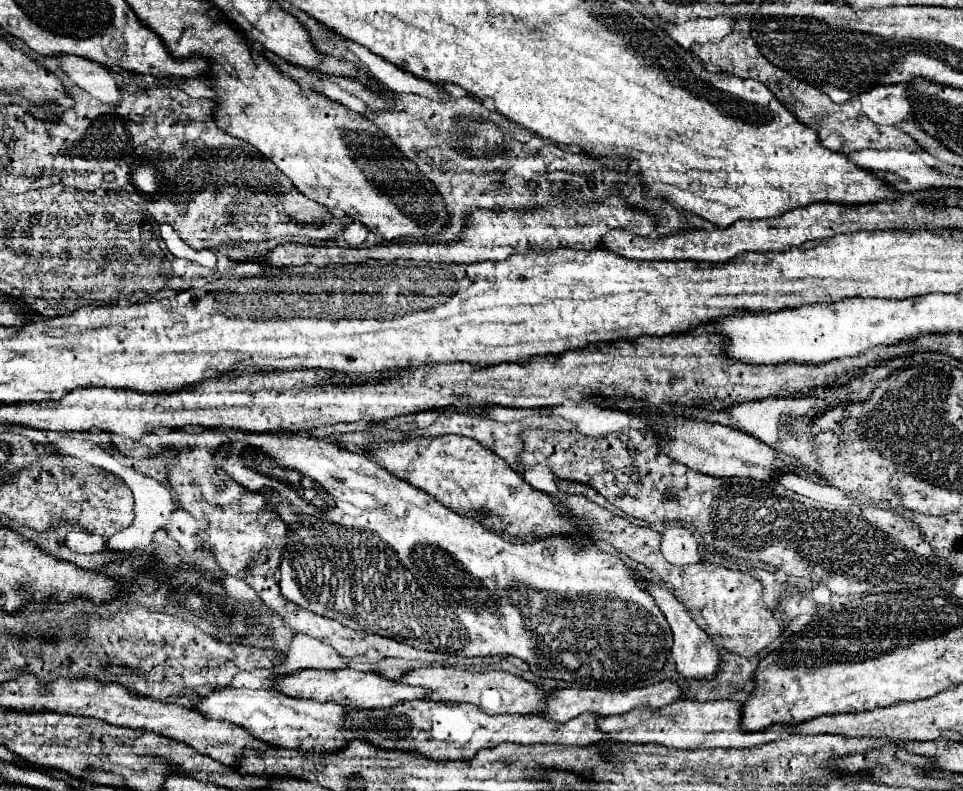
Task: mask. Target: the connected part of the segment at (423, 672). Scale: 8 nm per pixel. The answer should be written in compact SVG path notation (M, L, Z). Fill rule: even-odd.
M415 668L409 670L407 674L395 678L399 684L409 684L409 686L421 686L429 690L429 700L447 700L447 702L471 702L479 706L487 714L535 714L543 708L541 698L545 696L545 690L535 686L534 683L527 682L523 678L517 678L509 672L467 672L467 670L457 670L457 668Z

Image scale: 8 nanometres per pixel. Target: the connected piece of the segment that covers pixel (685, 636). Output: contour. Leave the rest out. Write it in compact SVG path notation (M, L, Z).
M649 582L649 584L641 584L641 588L645 588L655 600L657 600L657 606L661 608L661 612L665 614L669 626L671 626L671 632L673 632L673 648L671 648L671 658L677 666L677 674L685 680L685 682L691 682L691 680L711 680L717 670L719 670L719 650L715 646L715 642L693 622L693 618L689 616L689 612L685 610L685 606L675 598L671 596L661 584L655 584L655 582Z

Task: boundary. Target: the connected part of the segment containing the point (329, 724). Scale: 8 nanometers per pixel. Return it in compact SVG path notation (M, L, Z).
M219 688L213 690L207 696L199 696L193 710L199 710L201 716L211 716L211 720L225 720L231 724L237 724L245 728L253 738L265 740L265 744L275 744L275 746L285 746L285 748L303 748L303 750L315 750L315 752L331 752L341 746L345 746L355 734L345 734L343 732L343 714L347 708L333 704L333 702L317 702L309 698L291 698L275 690L249 690L249 688Z

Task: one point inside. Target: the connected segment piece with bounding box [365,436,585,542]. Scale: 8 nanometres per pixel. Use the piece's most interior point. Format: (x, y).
(455, 470)

